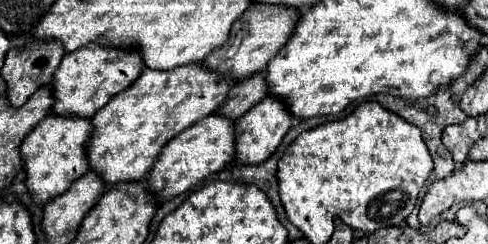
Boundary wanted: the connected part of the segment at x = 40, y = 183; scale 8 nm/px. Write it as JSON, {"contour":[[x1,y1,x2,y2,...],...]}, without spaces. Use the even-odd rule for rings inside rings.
{"contour":[[49,113,23,141,21,155,27,171,27,187,37,203,45,203,69,189,69,185,89,171,87,141,91,139,93,125,85,117,67,117]]}

